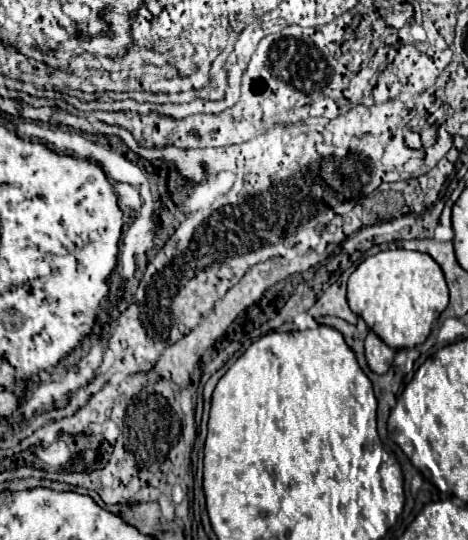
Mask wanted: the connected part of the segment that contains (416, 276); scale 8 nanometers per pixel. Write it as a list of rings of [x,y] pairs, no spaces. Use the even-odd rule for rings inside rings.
[[[388,249],[364,259],[358,269],[348,279],[348,305],[350,309],[366,321],[366,325],[390,345],[390,349],[412,349],[426,341],[430,335],[432,323],[448,305],[448,287],[440,265],[426,253],[406,251],[406,249]]]

